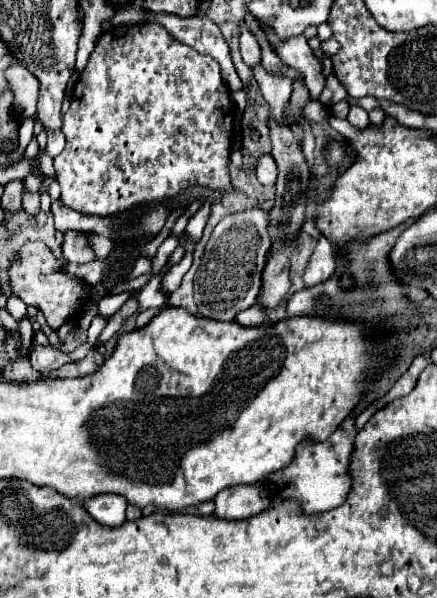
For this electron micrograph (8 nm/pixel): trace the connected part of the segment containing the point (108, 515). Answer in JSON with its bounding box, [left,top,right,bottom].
[84,496,128,528]

